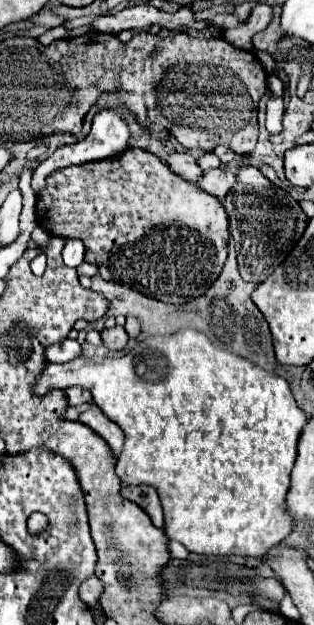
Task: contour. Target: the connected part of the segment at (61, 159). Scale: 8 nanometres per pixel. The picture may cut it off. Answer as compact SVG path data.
M101 111L95 115L93 119L93 125L91 125L91 131L89 135L75 143L75 145L65 145L65 147L59 147L53 155L49 155L43 163L39 163L39 167L33 171L33 189L35 193L45 185L45 177L55 171L55 169L61 169L61 167L67 167L67 165L83 165L83 163L89 163L89 161L103 161L103 159L113 159L113 157L119 157L125 149L129 147L129 129L125 125L125 121L115 113L115 111Z

